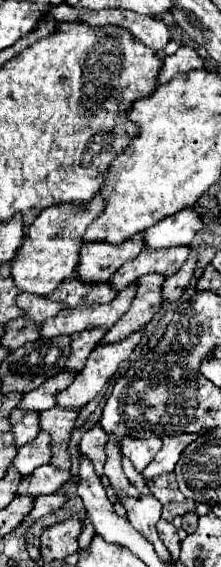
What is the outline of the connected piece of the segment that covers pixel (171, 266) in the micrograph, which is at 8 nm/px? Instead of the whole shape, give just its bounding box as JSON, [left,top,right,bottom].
[111,247,189,291]

